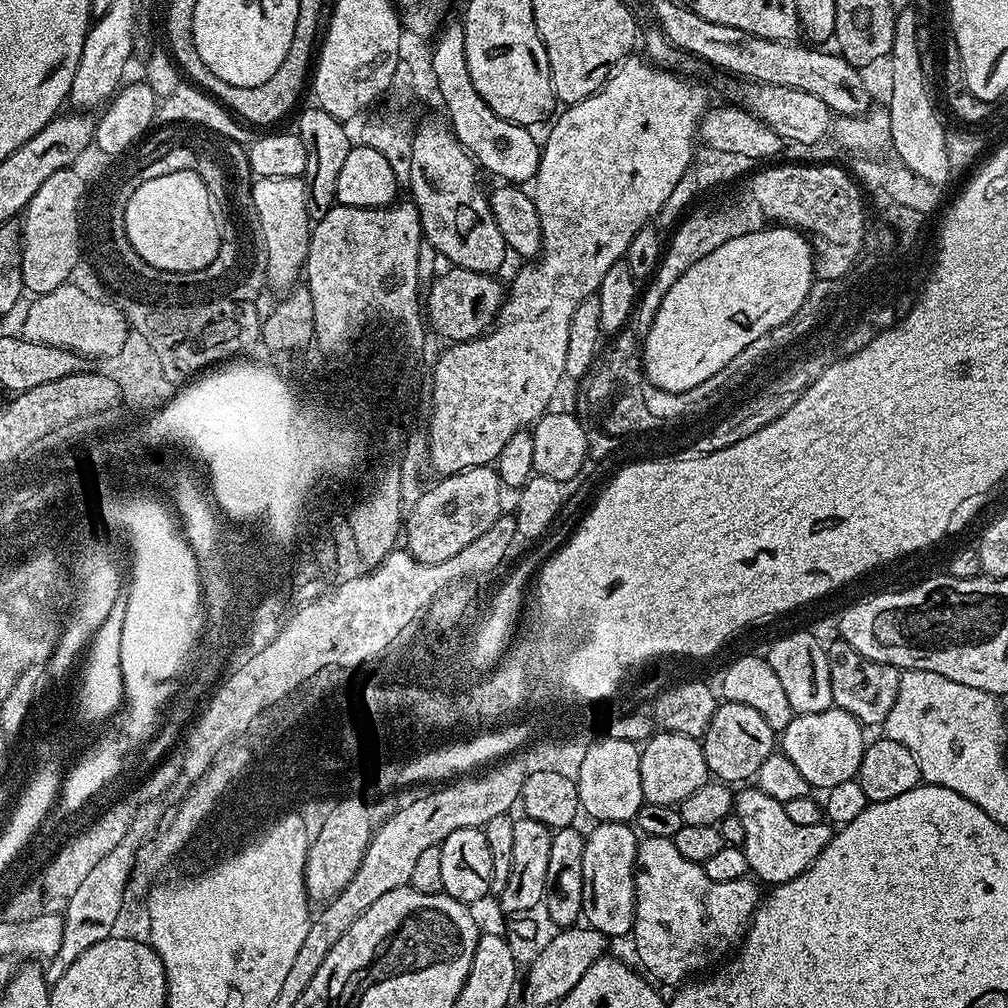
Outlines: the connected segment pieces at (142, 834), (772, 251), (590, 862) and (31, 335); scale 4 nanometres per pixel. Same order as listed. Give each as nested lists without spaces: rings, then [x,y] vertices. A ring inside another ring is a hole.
[[[171,786],[160,797],[146,802],[138,809],[134,820],[130,822],[129,832],[125,834],[120,842],[102,860],[94,870],[90,871],[90,876],[80,883],[78,890],[66,899],[62,908],[64,925],[62,926],[62,946],[58,946],[58,954],[54,954],[47,961],[44,968],[44,977],[48,979],[49,985],[56,984],[66,970],[74,961],[83,954],[85,950],[90,950],[98,942],[102,942],[107,936],[113,935],[117,931],[116,923],[120,920],[120,911],[124,908],[124,891],[128,888],[128,879],[138,864],[138,853],[144,843],[151,841],[165,827],[174,805],[183,800],[186,792],[182,787]]]
[[[767,226],[760,232],[742,234],[730,238],[730,242],[722,242],[722,246],[718,246],[718,250],[710,250],[710,254],[706,254],[706,258],[698,258],[698,262],[694,262],[694,266],[690,266],[690,270],[686,270],[686,274],[682,274],[682,278],[678,278],[678,282],[674,282],[674,286],[670,286],[670,290],[666,290],[666,298],[662,298],[662,304],[658,306],[657,313],[654,314],[653,324],[648,332],[643,333],[642,372],[647,383],[666,391],[689,392],[689,386],[698,378],[708,376],[710,370],[718,367],[718,362],[726,359],[726,354],[740,352],[740,347],[746,347],[750,344],[751,336],[757,336],[759,333],[782,326],[783,323],[791,319],[799,308],[805,307],[810,300],[808,299],[808,291],[812,288],[812,276],[814,280],[814,249],[809,237],[797,229]]]
[[[596,822],[591,825],[592,833],[589,831],[584,838],[584,849],[582,850],[582,906],[584,907],[582,916],[587,927],[598,930],[602,935],[615,938],[615,936],[627,937],[632,930],[632,924],[636,920],[636,849],[638,847],[638,832],[631,823],[625,822]]]
[[[69,282],[49,292],[41,292],[24,316],[22,335],[25,340],[49,344],[55,348],[68,348],[85,358],[91,356],[115,357],[123,348],[129,334],[121,312],[100,307],[78,291],[78,283]]]

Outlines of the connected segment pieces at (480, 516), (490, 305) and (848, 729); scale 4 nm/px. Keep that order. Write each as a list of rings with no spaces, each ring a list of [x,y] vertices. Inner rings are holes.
[[[491,465],[468,468],[466,471],[456,472],[435,482],[432,488],[430,486],[423,491],[420,500],[407,513],[404,522],[404,542],[407,542],[405,543],[407,551],[420,563],[428,565],[442,563],[456,556],[460,550],[484,534],[504,512],[501,480]]]
[[[455,266],[447,269],[426,292],[426,320],[434,331],[441,334],[451,343],[472,340],[483,335],[492,327],[500,305],[506,296],[506,288],[496,281],[495,275],[486,272],[475,272]]]
[[[833,706],[818,714],[793,715],[792,721],[779,733],[778,748],[790,758],[790,762],[794,762],[809,786],[827,790],[838,786],[838,782],[856,779],[866,747],[864,732],[865,725],[846,714],[846,710]]]

